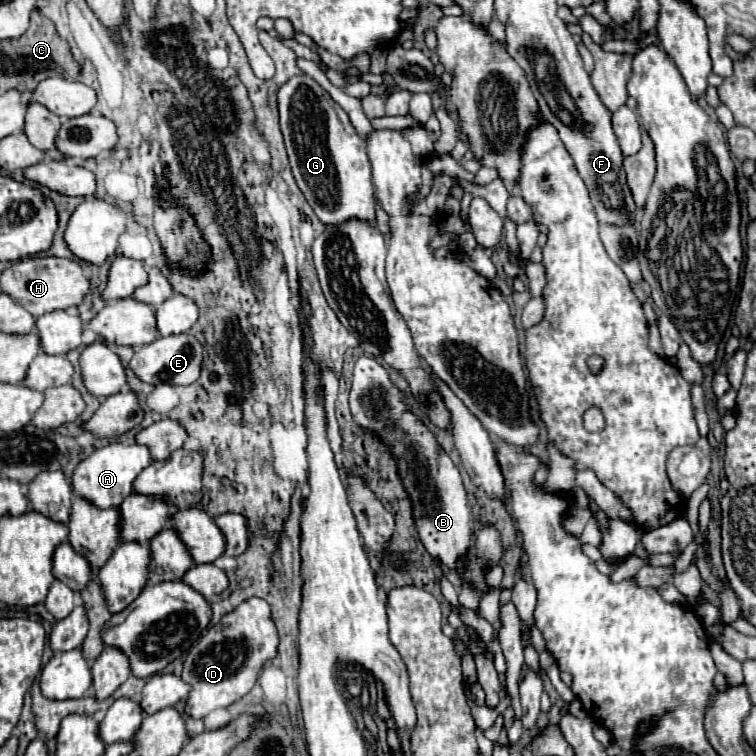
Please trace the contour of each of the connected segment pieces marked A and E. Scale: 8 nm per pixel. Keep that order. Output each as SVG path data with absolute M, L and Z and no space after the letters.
M114 442L104 448L94 450L90 456L86 456L74 470L72 474L72 486L76 494L82 494L82 498L90 498L94 506L98 508L110 508L110 506L120 506L122 498L126 498L132 492L132 482L136 476L152 464L150 452L146 446L140 444L122 444Z
M178 334L178 336L168 336L168 338L156 338L154 342L136 348L130 368L132 372L148 384L192 384L200 376L200 366L202 366L202 344L190 336L190 334Z

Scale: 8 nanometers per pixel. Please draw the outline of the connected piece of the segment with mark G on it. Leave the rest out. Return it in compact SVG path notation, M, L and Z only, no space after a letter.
M294 76L290 78L278 92L278 110L280 110L280 126L290 158L292 174L298 182L298 188L302 190L304 198L316 212L322 224L326 226L338 226L342 222L348 222L350 218L358 218L362 222L376 224L376 196L374 196L374 184L372 184L372 170L370 160L366 156L366 144L356 134L354 126L348 120L348 114L330 98L330 94L320 88L316 80L310 76Z

